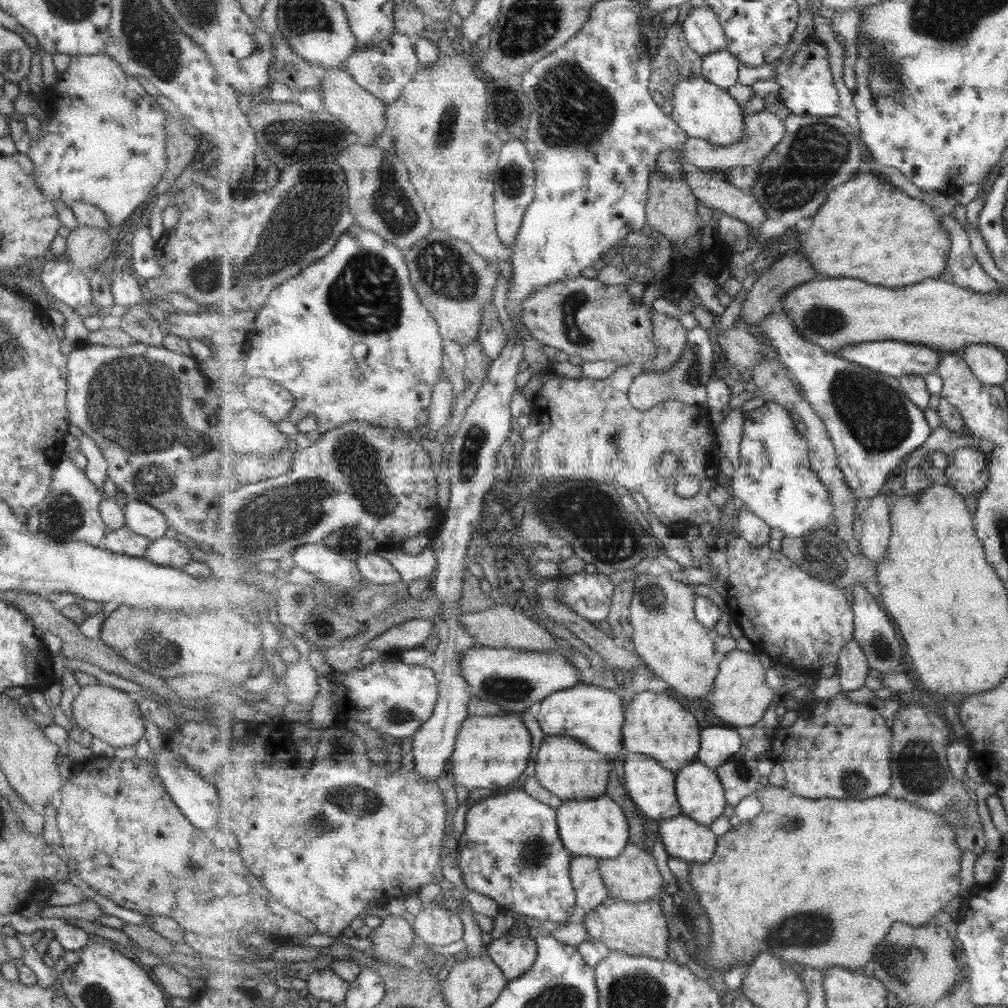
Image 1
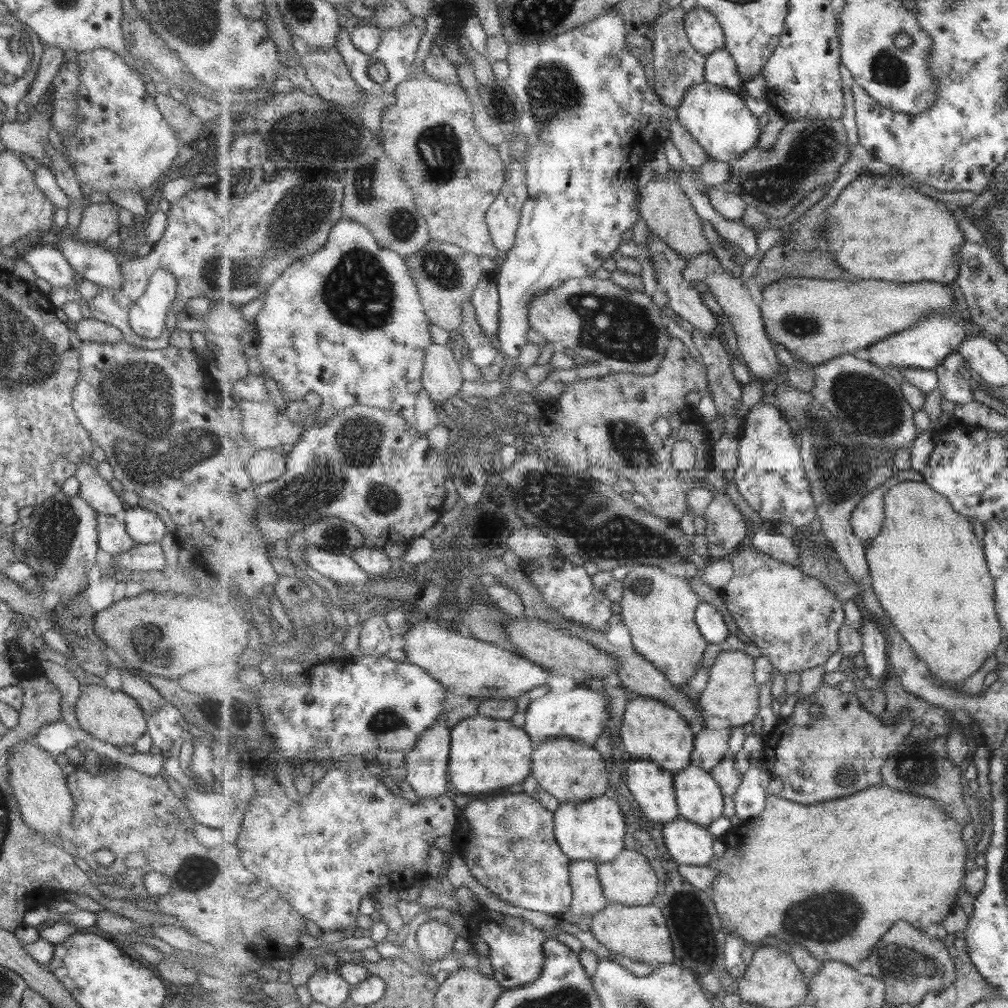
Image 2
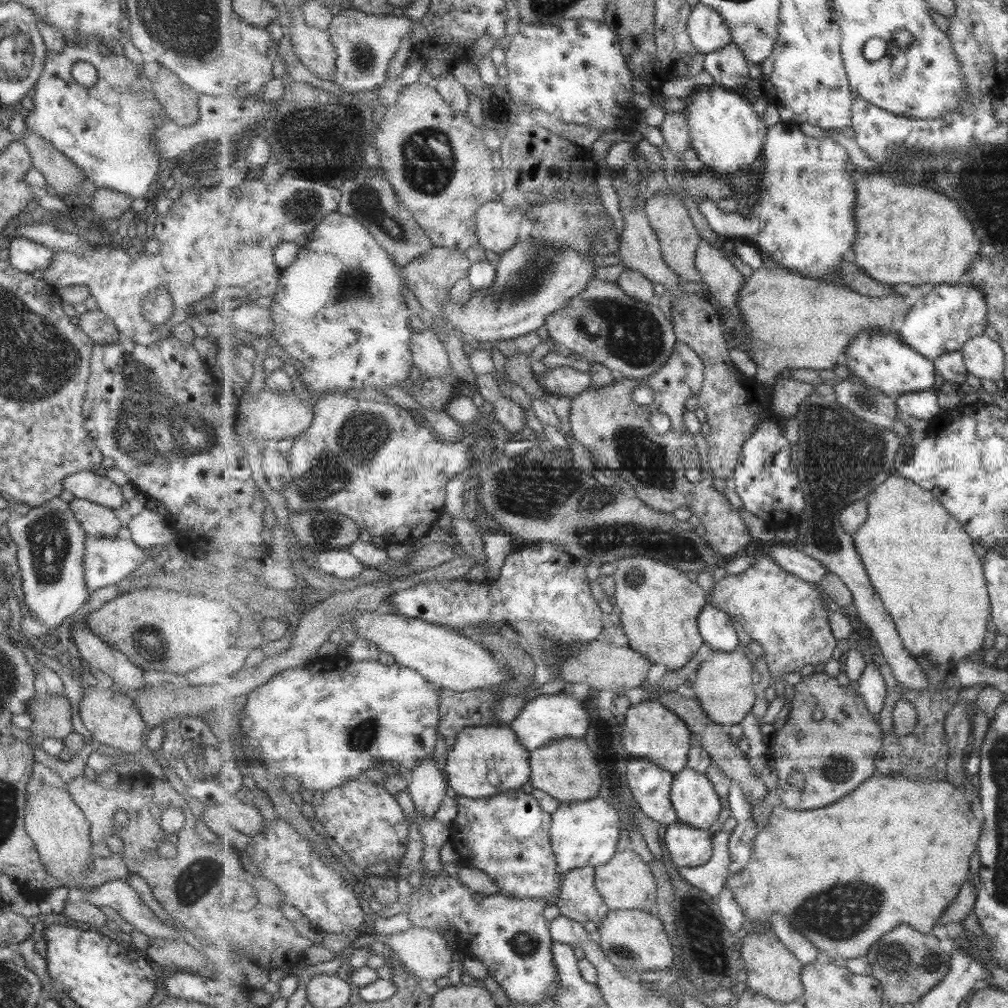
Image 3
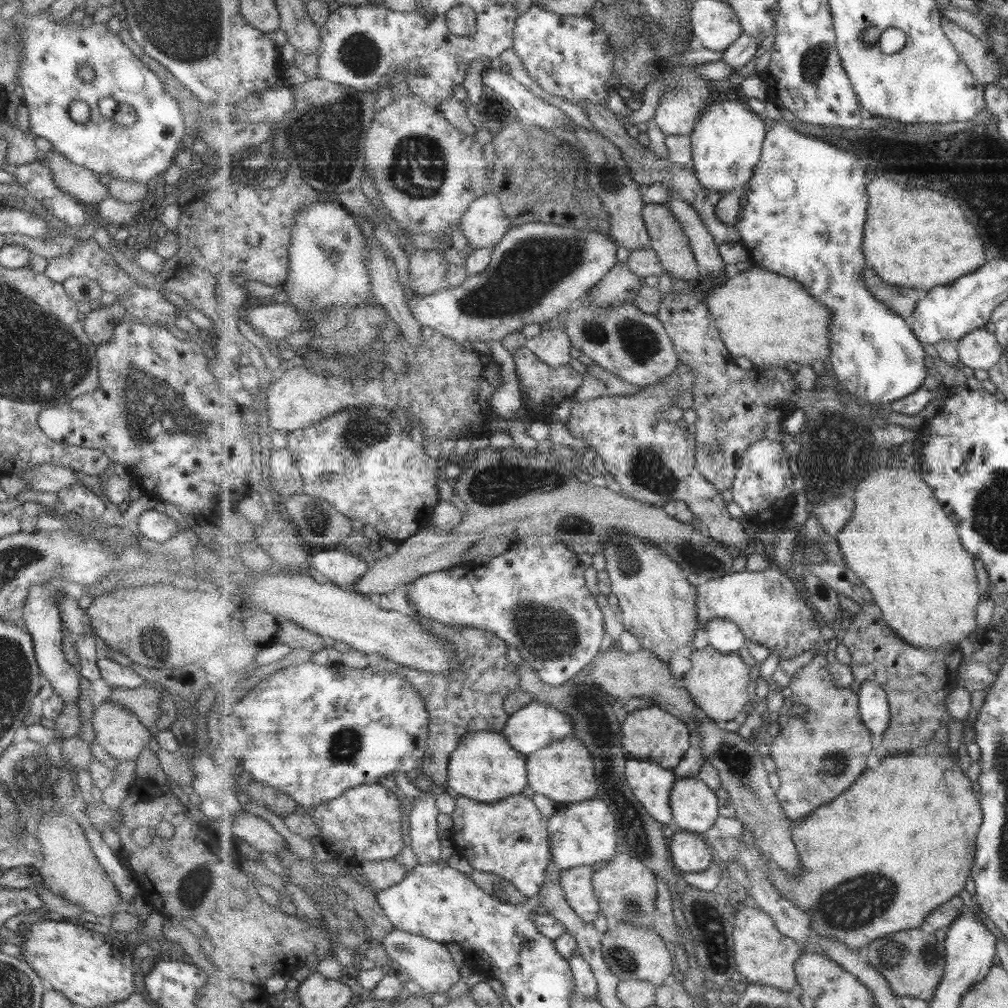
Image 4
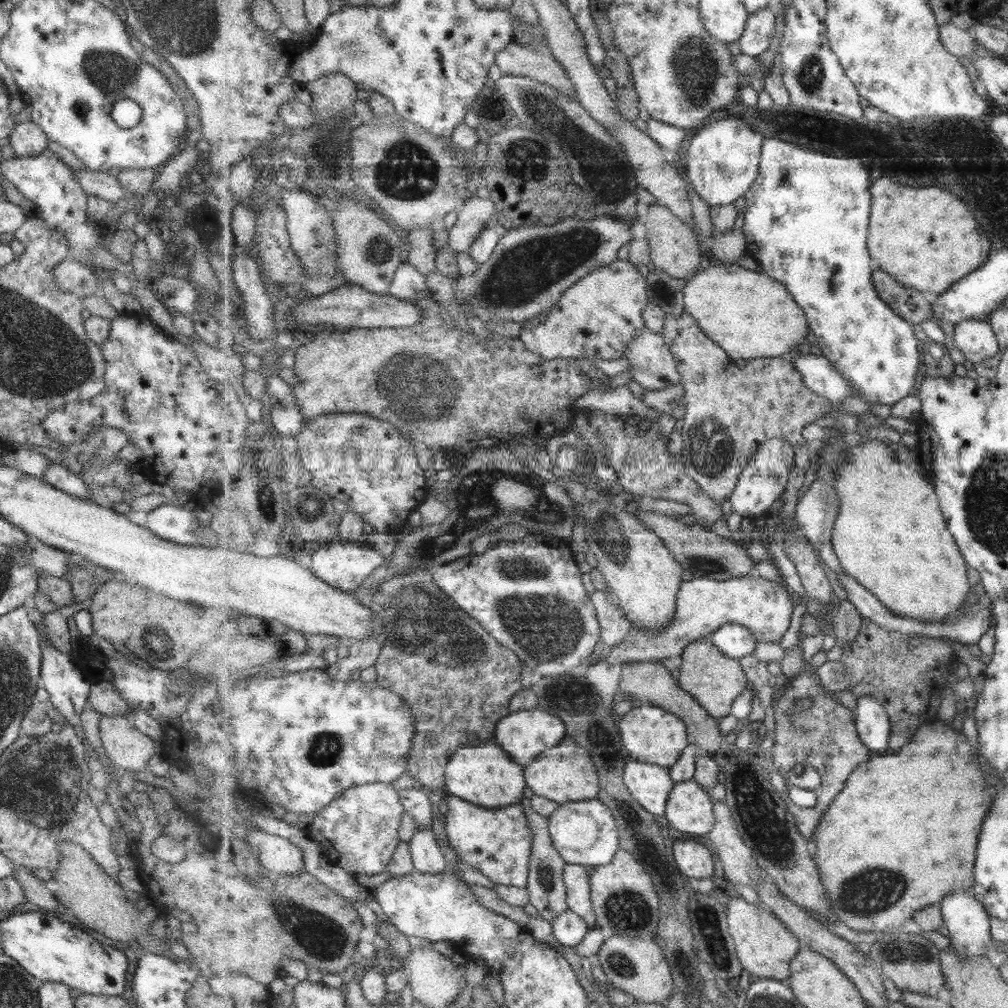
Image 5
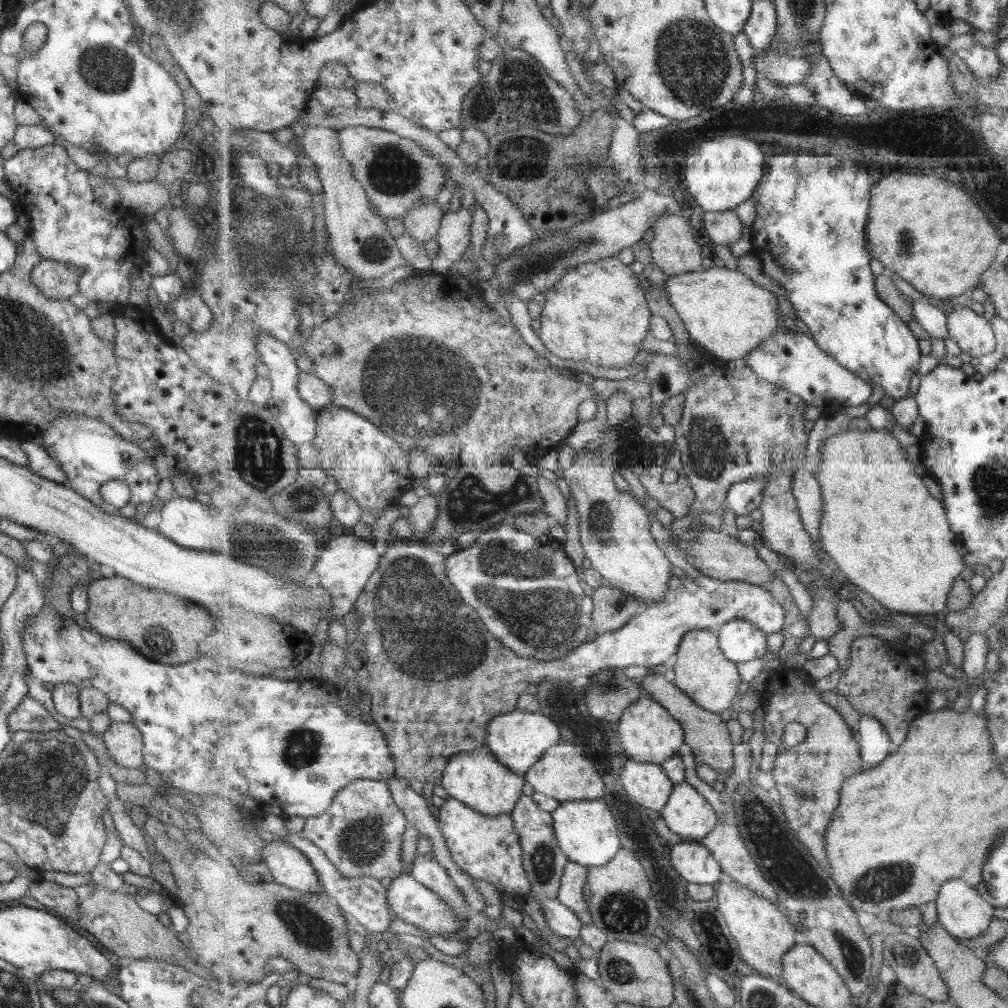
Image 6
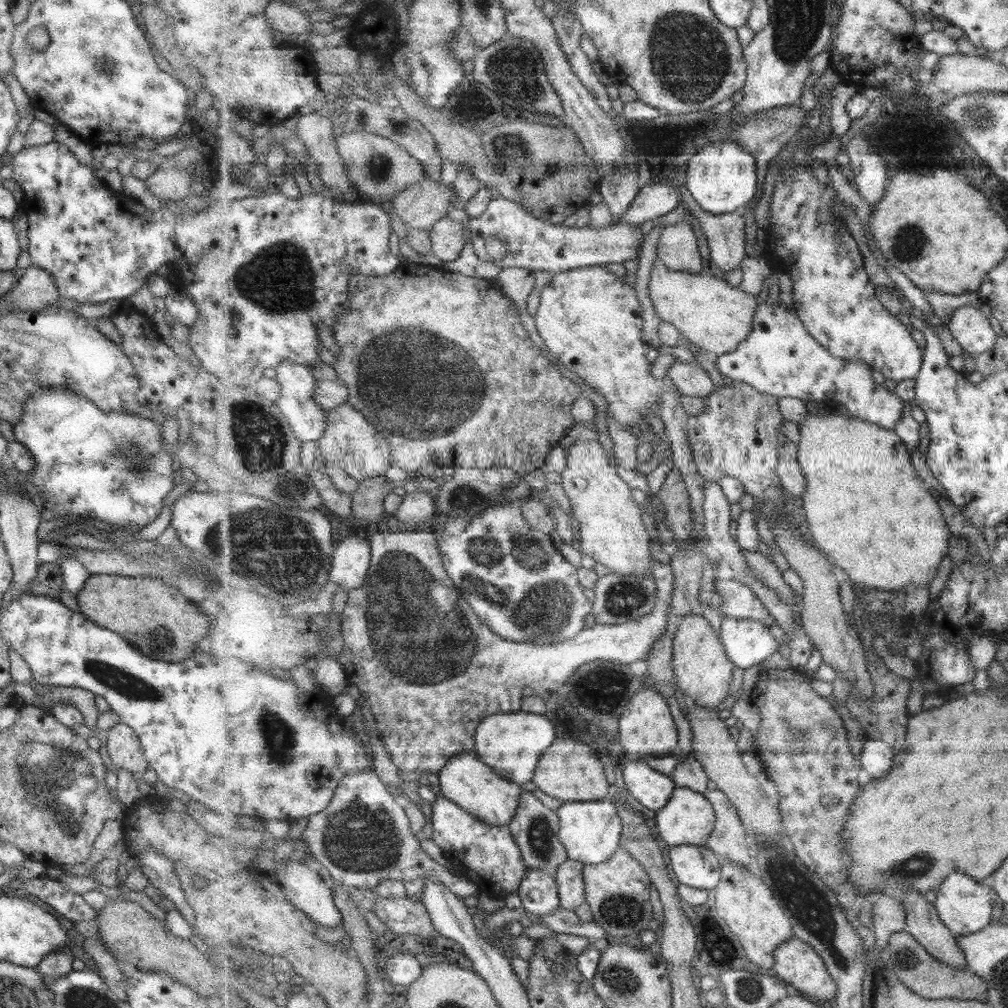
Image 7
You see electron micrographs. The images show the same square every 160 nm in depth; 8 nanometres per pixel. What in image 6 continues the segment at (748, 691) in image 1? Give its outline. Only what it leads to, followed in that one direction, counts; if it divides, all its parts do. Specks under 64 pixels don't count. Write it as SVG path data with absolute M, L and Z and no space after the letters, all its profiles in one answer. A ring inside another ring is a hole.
M699 629L687 633L679 645L676 658L676 677L673 682L699 706L720 714L723 710L729 710L733 702L737 702L739 684L743 681L737 670L737 663L724 654L717 632Z

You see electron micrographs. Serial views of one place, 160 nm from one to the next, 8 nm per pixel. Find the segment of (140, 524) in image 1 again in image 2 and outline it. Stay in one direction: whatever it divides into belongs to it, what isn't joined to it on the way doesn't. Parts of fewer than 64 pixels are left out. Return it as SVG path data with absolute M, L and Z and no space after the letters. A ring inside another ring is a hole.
M129 507L123 511L120 519L135 544L159 543L165 536L165 525L159 516L143 507Z

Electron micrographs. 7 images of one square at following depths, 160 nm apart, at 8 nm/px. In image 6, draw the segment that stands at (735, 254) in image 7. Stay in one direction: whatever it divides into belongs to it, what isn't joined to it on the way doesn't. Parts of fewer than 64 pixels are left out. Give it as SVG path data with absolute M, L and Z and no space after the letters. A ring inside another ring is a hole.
M734 210L704 212L705 232L713 245L733 246L743 236L743 224Z

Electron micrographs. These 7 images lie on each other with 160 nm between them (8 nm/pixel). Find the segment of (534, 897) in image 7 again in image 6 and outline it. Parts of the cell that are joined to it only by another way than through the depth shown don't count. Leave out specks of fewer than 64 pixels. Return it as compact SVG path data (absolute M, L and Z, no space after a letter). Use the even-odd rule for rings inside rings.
M539 899L540 908L544 914L546 924L558 936L570 939L579 938L584 922L571 910L557 899Z

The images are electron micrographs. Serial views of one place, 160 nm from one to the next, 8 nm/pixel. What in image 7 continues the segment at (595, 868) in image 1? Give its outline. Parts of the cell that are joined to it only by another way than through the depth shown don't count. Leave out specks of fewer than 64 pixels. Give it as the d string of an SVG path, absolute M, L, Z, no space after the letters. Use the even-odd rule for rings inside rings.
M569 859L560 865L556 881L559 885L560 902L567 910L577 910L586 901L584 862Z

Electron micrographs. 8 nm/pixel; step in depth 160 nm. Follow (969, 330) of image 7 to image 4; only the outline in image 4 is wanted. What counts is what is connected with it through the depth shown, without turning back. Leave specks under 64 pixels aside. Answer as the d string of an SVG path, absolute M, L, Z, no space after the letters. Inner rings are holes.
M985 328L973 330L957 342L961 365L971 369L983 369L995 372L1005 348L998 342L997 336Z

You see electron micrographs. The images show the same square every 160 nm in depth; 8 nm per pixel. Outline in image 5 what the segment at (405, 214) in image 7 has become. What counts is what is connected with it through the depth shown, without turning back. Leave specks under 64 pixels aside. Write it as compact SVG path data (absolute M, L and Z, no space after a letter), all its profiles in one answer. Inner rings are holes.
M415 228L410 231L408 241L411 244L408 263L417 268L423 276L437 272L437 266L435 266L437 249L433 245L432 230L430 228Z

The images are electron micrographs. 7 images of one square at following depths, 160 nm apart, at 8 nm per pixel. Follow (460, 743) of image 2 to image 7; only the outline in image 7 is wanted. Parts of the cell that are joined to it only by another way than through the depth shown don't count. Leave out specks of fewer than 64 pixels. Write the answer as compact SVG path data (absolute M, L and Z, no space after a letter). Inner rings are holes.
M477 751L457 754L438 772L439 786L443 797L456 802L463 810L491 826L507 826L515 819L524 793L521 784L503 778L501 774L483 762Z

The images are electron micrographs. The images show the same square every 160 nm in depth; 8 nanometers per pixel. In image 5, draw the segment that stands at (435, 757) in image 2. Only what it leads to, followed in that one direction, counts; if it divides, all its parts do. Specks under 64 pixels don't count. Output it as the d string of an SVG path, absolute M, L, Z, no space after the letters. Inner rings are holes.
M417 825L417 832L409 841L414 867L423 874L440 874L448 868L445 853L431 827Z

